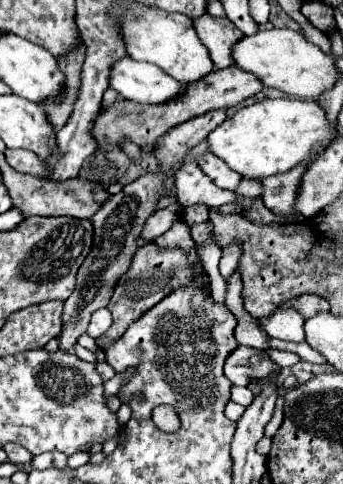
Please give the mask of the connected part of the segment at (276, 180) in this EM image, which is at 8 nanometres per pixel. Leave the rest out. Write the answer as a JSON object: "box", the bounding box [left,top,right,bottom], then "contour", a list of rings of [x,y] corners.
{"box":[260,163,308,221],"contour":[[[302,163],[288,173],[274,175],[268,179],[260,179],[260,183],[262,183],[262,195],[260,197],[270,211],[290,215],[290,217],[294,217],[294,221],[304,219],[302,215],[298,215],[294,211],[294,201],[298,197],[300,177],[306,171],[306,167],[308,167],[308,163]]]}

